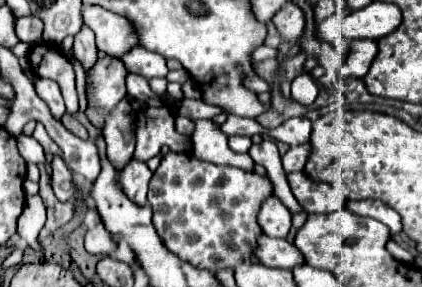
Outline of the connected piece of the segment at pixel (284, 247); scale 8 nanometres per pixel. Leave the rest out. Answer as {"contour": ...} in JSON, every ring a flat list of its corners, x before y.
{"contour":[[261,234,257,238,255,256,265,266,271,266,271,268,277,266,277,268,285,268,285,270,291,270,293,266,305,262,303,254,293,244,289,244,287,240,281,240,281,238,265,236,265,234]]}

